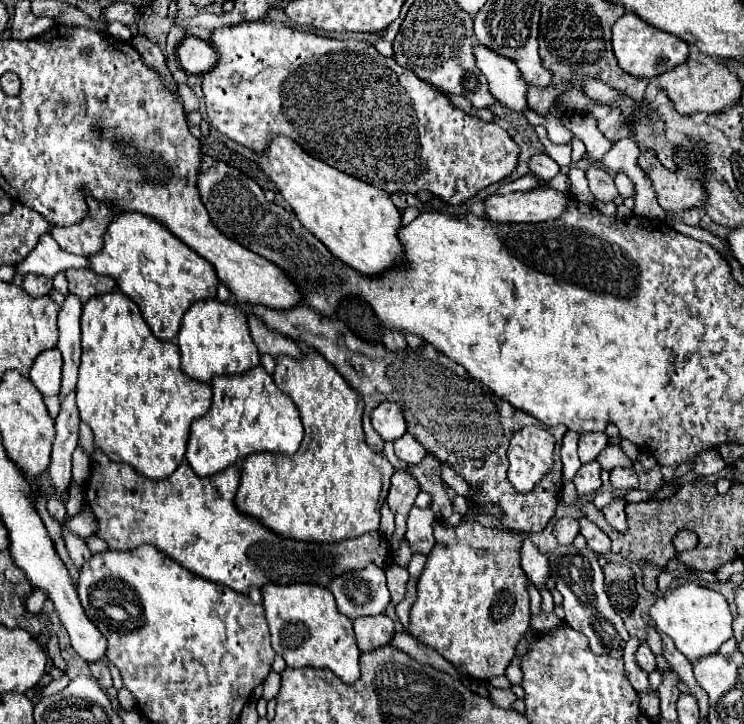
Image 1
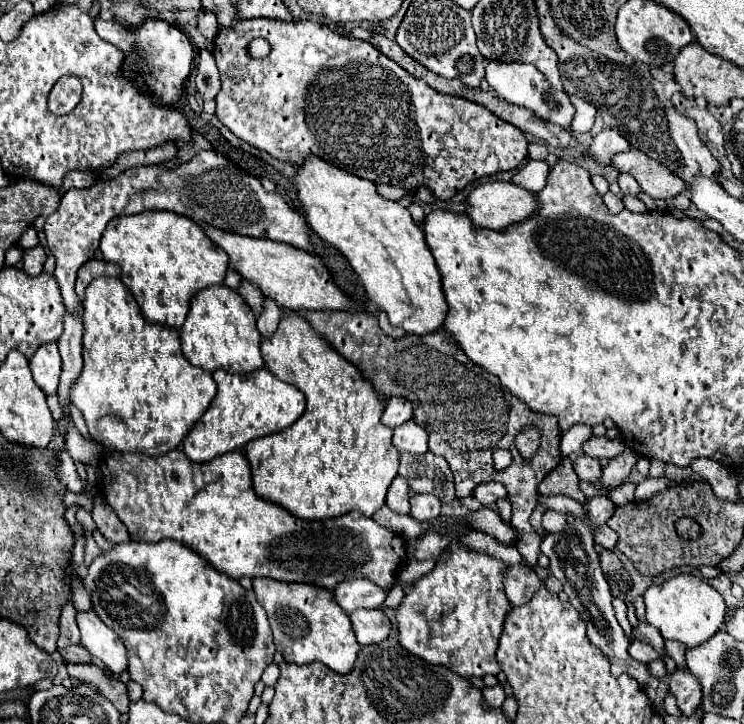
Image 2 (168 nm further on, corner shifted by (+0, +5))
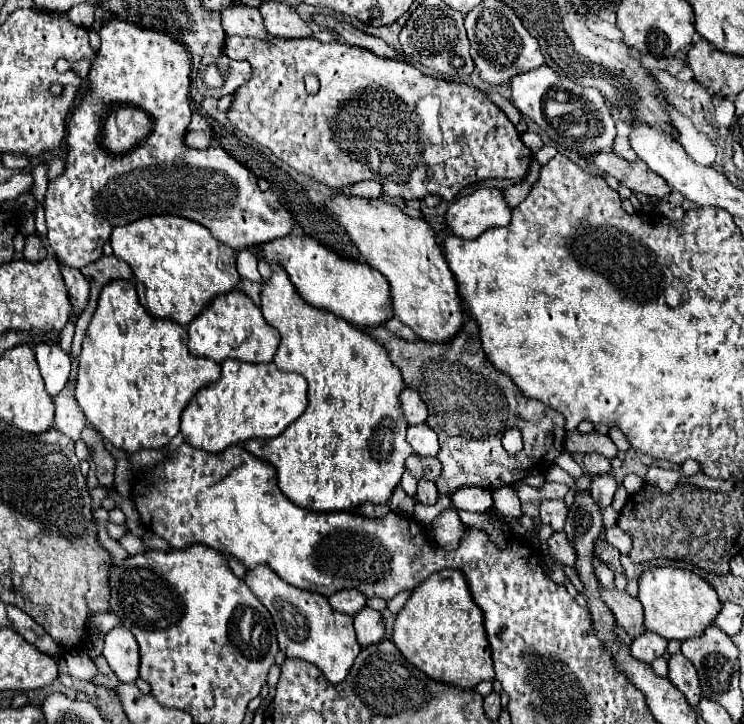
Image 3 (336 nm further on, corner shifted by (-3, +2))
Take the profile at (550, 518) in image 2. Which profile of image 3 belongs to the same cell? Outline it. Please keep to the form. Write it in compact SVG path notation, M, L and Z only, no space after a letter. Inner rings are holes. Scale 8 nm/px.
M561 500L541 502L539 512L541 512L541 524L551 526L555 532L563 532L563 524L565 524L565 518L567 518L565 502L561 502Z

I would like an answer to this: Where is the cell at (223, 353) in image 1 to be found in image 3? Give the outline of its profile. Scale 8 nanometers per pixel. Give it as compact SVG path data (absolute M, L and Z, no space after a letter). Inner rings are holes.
M229 290L227 294L219 294L213 298L201 314L189 324L189 352L199 358L209 358L221 364L227 358L249 362L249 364L267 364L273 360L279 338L273 328L265 322L261 310L253 304L253 300L241 290Z

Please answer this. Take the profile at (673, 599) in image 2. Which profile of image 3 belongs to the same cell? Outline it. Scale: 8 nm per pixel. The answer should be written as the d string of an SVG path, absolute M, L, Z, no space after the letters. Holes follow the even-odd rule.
M651 568L639 580L639 602L645 608L645 628L665 640L699 638L719 616L721 602L717 592L697 574L683 568Z

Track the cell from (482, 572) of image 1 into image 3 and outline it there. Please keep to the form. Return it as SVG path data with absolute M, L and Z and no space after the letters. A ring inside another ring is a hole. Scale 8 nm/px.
M439 570L413 590L411 598L397 614L393 642L413 666L439 682L475 688L483 680L495 680L485 618L461 570Z

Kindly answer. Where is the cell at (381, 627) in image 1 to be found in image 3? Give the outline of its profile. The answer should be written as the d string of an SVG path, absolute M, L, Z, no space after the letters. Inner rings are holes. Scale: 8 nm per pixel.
M363 608L355 616L355 632L357 632L357 642L363 648L369 646L369 644L381 642L383 634L385 634L385 626L383 626L381 614L371 610L371 608Z

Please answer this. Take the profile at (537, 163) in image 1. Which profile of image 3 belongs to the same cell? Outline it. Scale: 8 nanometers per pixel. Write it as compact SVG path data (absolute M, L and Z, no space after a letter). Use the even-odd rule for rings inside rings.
M525 132L523 136L521 136L521 140L523 140L523 144L533 152L533 154L537 154L541 148L543 148L543 140L539 138L539 134L531 134L531 132Z

